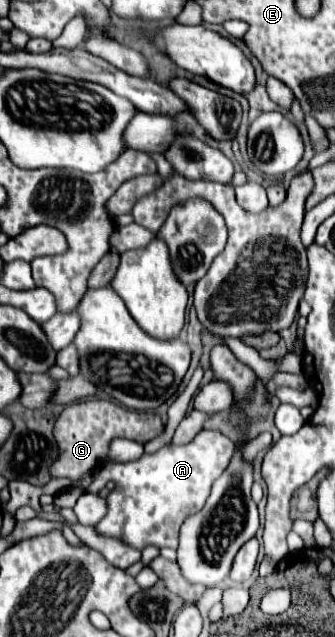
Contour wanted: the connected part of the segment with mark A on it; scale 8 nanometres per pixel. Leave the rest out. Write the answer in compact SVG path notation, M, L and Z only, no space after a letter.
M203 429L187 445L165 445L157 453L143 453L137 461L103 467L103 477L113 479L117 487L107 497L109 513L95 529L103 535L119 537L137 549L147 545L175 549L181 523L205 505L211 485L229 465L233 449L235 443L231 439L219 431Z

